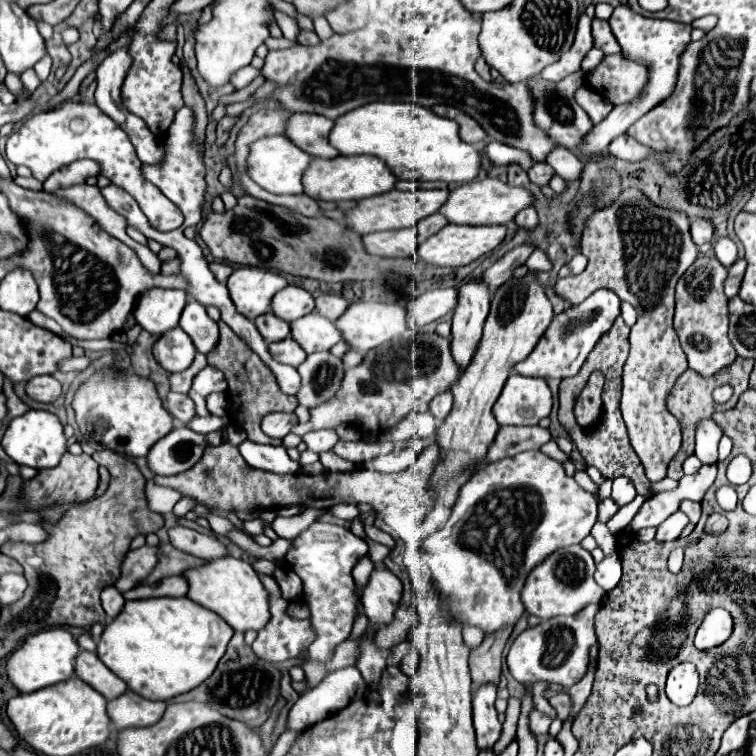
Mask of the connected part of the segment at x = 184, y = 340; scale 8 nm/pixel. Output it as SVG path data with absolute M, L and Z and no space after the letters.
M180 327L164 333L154 343L154 357L168 373L188 369L194 361L194 355L196 347Z

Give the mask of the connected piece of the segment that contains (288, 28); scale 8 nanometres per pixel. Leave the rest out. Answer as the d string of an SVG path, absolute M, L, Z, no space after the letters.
M276 11L274 17L276 17L276 21L278 21L278 25L280 25L282 33L284 33L284 37L290 39L290 41L294 41L296 35L298 35L298 23L296 23L296 19L290 17L290 15L286 15L284 11Z

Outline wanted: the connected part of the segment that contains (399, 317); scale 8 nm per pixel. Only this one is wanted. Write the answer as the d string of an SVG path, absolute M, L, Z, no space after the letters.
M360 301L360 303L352 303L344 311L344 315L336 321L336 327L342 331L342 337L350 343L352 349L370 351L406 333L410 329L410 323L408 323L408 311L404 311L404 307L398 303L362 303Z

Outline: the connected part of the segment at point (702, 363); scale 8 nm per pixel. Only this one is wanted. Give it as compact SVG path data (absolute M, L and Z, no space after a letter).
M698 257L694 265L680 277L676 285L676 313L674 329L680 337L682 349L688 357L688 365L704 377L714 375L722 367L736 359L736 351L728 341L728 297L722 283L726 279L726 267L716 257Z

